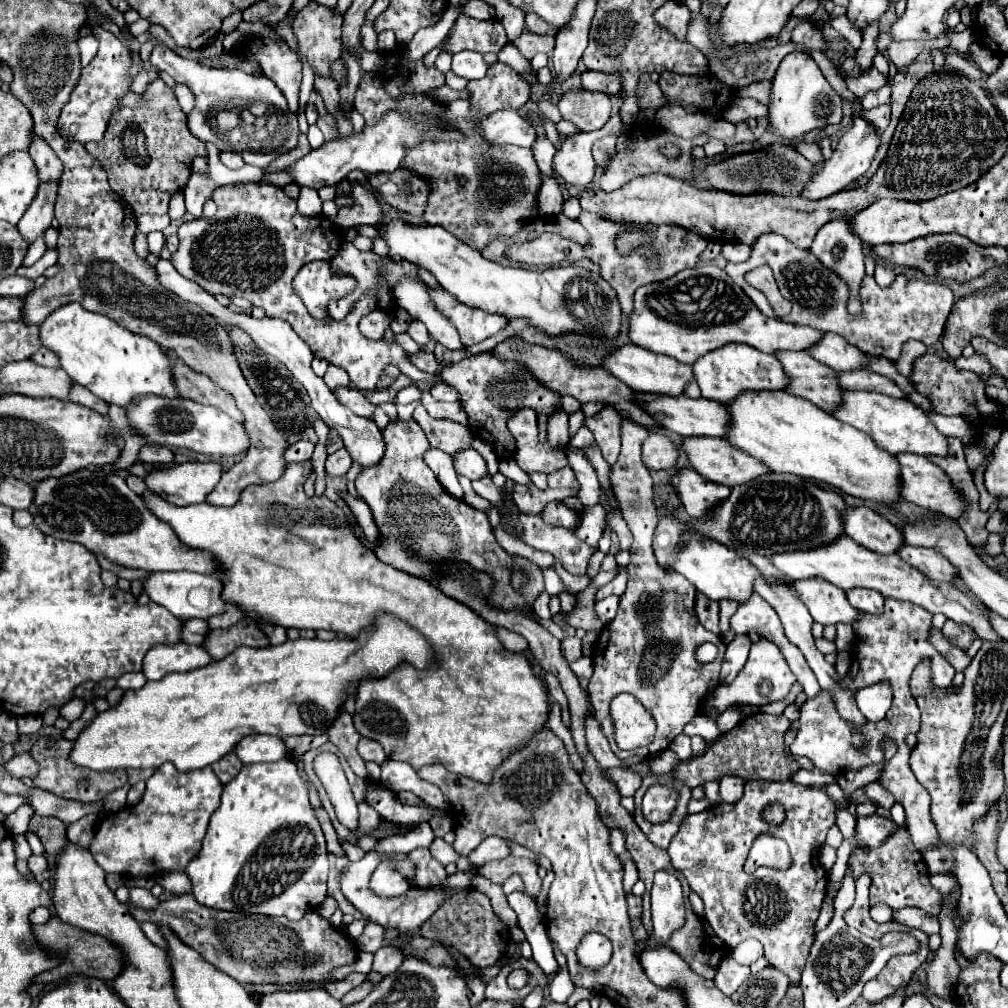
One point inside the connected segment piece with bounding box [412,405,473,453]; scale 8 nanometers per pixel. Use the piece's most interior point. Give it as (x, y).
(445, 435)

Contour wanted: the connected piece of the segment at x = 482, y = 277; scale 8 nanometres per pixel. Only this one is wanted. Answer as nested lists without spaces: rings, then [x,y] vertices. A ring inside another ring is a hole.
[[[385,219],[383,225],[377,227],[377,231],[379,231],[379,237],[389,245],[391,257],[399,255],[401,259],[407,259],[427,269],[439,281],[439,285],[443,285],[443,289],[451,291],[465,305],[473,305],[489,313],[501,313],[501,315],[507,315],[509,319],[529,317],[531,325],[541,329],[547,335],[561,335],[561,333],[575,331],[575,333],[615,337],[621,327],[621,307],[619,307],[617,295],[609,287],[609,283],[601,279],[599,273],[591,273],[575,265],[549,267],[545,271],[525,271],[523,267],[503,267],[481,257],[479,251],[471,249],[469,245],[465,245],[463,241],[459,241],[455,235],[451,235],[439,225],[411,225],[403,219]]]

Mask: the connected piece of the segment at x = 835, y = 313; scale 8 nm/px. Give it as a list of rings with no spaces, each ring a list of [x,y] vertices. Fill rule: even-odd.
[[[767,233],[763,235],[763,239],[755,241],[751,257],[745,263],[729,263],[729,277],[737,285],[741,285],[747,297],[751,297],[751,301],[767,317],[775,317],[767,299],[761,291],[747,285],[743,279],[747,271],[761,265],[769,265],[773,269],[781,295],[793,303],[793,311],[787,315],[789,323],[839,333],[843,339],[847,339],[847,343],[857,345],[857,349],[861,349],[863,353],[873,357],[885,357],[889,361],[895,361],[899,357],[901,345],[909,339],[933,345],[941,337],[947,315],[953,307],[953,293],[947,285],[925,283],[919,279],[907,279],[899,275],[889,289],[881,289],[873,277],[865,277],[861,289],[863,315],[849,315],[845,309],[847,285],[833,271],[825,269],[811,251],[801,251],[785,237],[775,237],[773,233]]]

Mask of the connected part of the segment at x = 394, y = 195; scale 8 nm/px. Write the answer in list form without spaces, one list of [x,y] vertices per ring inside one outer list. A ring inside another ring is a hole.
[[[399,167],[395,173],[371,173],[369,183],[381,193],[385,203],[391,207],[421,217],[427,205],[427,193],[431,193],[431,181],[407,173]]]

